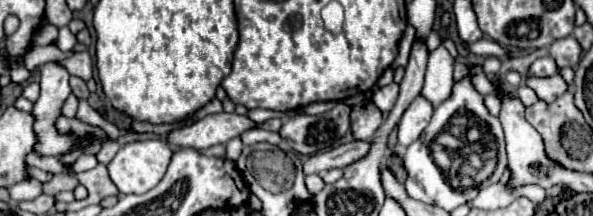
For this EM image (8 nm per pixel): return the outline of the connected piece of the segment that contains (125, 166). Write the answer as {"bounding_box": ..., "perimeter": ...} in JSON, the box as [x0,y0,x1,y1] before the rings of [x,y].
{"bounding_box":[107,139,173,193],"perimeter":[[[143,139],[143,141],[131,141],[125,143],[113,161],[107,165],[111,181],[117,185],[121,193],[145,193],[153,189],[165,175],[169,163],[171,163],[173,151],[165,139]]]}

